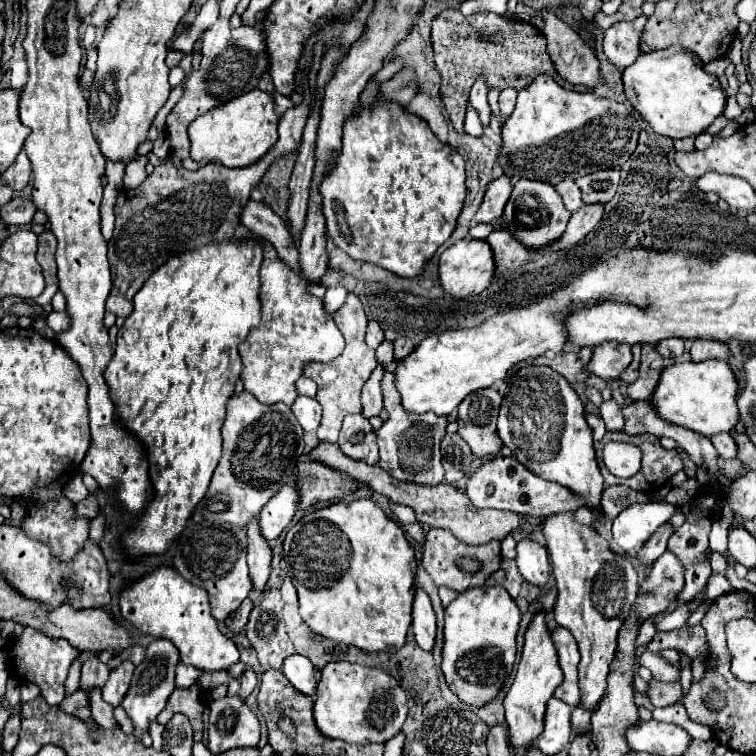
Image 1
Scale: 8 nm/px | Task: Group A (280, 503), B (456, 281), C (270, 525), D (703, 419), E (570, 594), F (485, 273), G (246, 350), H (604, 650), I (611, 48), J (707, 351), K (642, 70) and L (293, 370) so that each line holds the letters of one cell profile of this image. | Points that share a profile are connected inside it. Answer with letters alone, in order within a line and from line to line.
A C
B F
D
E H
G L
I
J
K

